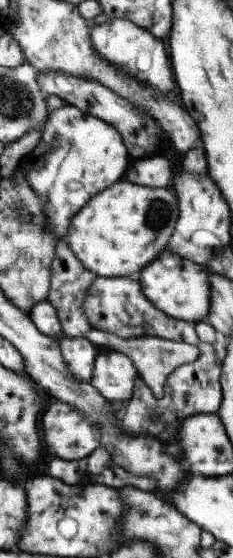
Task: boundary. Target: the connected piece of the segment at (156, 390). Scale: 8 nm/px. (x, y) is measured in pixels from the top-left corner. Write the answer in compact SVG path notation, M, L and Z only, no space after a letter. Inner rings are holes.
M91 329L86 332L84 338L95 345L95 347L101 348L102 346L108 346L113 351L123 353L125 357L129 357L129 361L133 362L145 388L149 390L155 399L159 399L162 396L167 375L182 363L193 362L199 356L199 349L197 349L196 345L165 341L151 336L122 338L112 333Z

